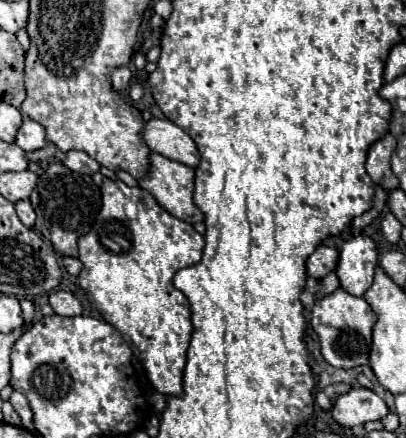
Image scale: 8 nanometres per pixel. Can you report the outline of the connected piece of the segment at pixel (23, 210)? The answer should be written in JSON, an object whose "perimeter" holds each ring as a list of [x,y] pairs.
{"perimeter":[[[24,199],[24,201],[18,201],[18,203],[16,203],[16,213],[18,213],[20,221],[22,221],[26,227],[32,227],[32,225],[34,225],[36,215],[34,215],[34,209],[32,209],[32,205],[30,205],[30,201],[28,201],[28,199]]]}

